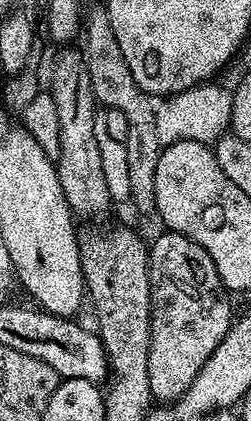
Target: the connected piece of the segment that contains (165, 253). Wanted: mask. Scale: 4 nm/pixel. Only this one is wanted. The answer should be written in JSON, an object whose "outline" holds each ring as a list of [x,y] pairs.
{"outline":[[[163,232],[150,242],[150,392],[160,404],[175,404],[202,372],[206,360],[232,327],[234,313],[229,291],[224,289],[214,260],[197,242],[181,234]]]}

